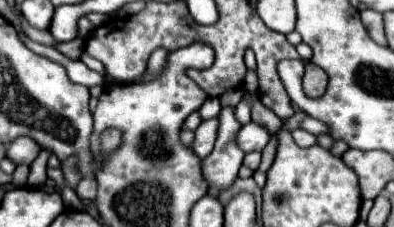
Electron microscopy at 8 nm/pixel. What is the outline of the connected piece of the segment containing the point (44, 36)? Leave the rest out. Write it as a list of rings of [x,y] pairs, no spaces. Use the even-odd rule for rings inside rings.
[[[22,17],[22,23],[24,23],[24,31],[26,31],[26,35],[28,35],[32,41],[42,43],[42,45],[48,45],[48,47],[56,47],[56,45],[58,45],[58,41],[56,41],[48,31],[38,31],[38,29],[30,27],[30,25],[24,21],[24,17]]]

